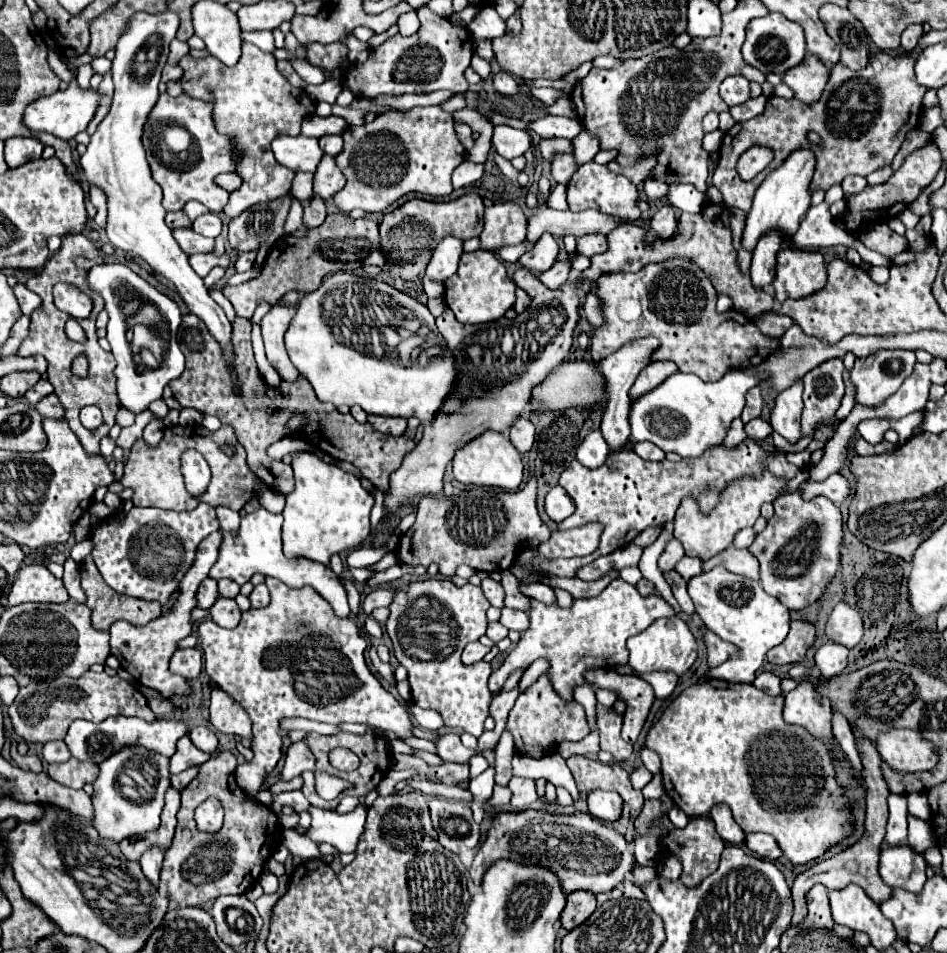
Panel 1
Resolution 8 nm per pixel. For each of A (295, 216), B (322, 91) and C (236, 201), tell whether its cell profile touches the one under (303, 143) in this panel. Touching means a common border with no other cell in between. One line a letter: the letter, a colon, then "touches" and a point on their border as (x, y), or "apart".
A: apart
B: apart
C: touches (273, 153)

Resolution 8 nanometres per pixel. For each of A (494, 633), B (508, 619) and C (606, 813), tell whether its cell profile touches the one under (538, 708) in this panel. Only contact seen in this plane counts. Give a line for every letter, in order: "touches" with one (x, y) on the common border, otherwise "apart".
A: apart
B: apart
C: apart

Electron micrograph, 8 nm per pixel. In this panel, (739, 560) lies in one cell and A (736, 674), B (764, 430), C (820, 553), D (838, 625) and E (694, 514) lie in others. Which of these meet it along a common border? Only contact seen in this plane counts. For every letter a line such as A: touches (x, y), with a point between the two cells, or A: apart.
A: touches (731, 572)
B: apart
C: touches (756, 559)
D: apart
E: touches (717, 553)

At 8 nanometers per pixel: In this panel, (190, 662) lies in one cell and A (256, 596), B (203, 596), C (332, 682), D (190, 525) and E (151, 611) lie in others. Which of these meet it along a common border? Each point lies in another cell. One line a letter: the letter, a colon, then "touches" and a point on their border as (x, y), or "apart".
A: apart
B: apart
C: touches (202, 655)
D: apart
E: apart

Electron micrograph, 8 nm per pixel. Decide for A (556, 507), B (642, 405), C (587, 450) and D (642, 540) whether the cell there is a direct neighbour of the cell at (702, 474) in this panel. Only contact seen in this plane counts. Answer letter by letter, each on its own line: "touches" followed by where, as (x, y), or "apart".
A: touches (570, 499)
B: touches (703, 452)
C: touches (591, 468)
D: touches (644, 529)

